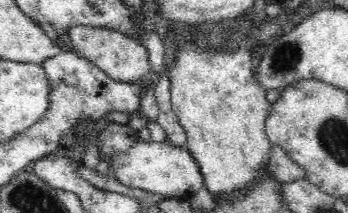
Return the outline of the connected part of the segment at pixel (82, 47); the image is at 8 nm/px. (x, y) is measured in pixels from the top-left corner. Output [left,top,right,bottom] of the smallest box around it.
[67,25,151,82]

